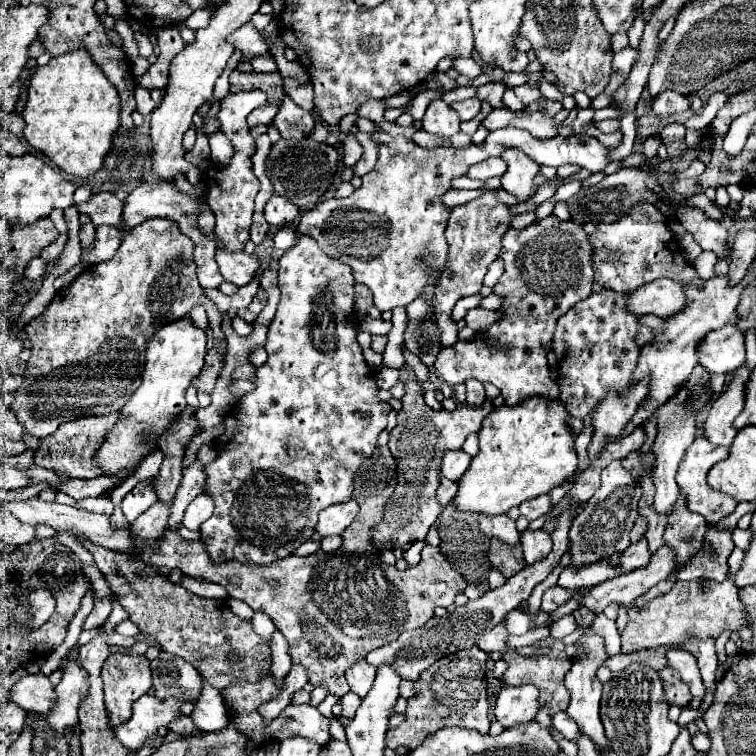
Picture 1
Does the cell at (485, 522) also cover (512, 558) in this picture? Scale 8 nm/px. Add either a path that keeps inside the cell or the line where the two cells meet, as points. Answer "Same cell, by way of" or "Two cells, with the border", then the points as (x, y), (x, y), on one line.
Two cells, with the border (489, 538), (497, 537), (499, 540), (505, 541), (507, 544), (510, 545), (519, 544)

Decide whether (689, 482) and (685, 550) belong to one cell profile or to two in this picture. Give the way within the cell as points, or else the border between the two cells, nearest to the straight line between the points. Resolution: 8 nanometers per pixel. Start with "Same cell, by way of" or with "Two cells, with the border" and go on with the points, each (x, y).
Two cells, with the border (680, 491), (686, 496), (687, 508), (694, 511), (694, 513), (702, 515), (708, 525)

